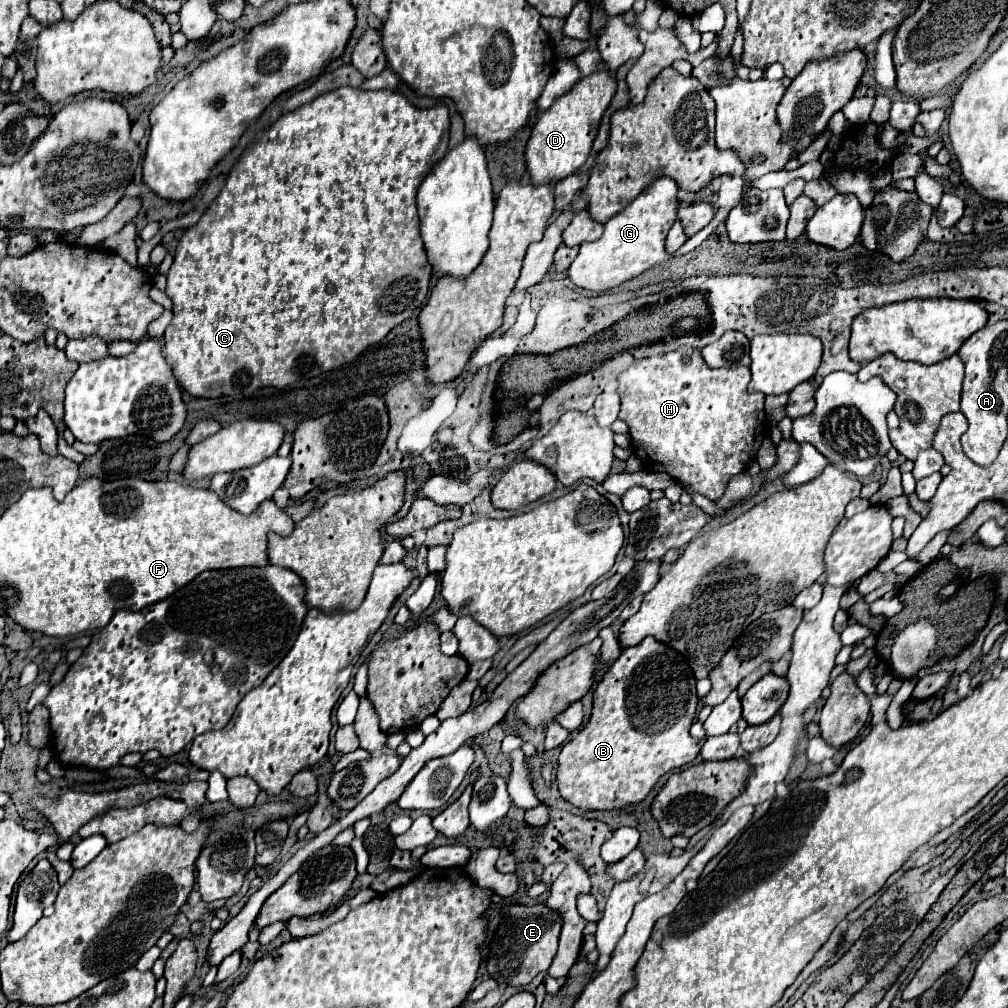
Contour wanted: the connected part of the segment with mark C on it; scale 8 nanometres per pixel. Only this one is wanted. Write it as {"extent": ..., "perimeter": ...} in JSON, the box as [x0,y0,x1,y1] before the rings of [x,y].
{"extent":[163,87,449,397],"perimeter":[[[339,87],[281,115],[269,129],[265,129],[261,141],[251,143],[227,173],[221,193],[213,199],[199,223],[189,227],[177,243],[175,259],[167,273],[165,291],[173,301],[173,321],[163,335],[163,353],[179,385],[193,397],[221,397],[239,393],[251,395],[259,387],[281,389],[303,377],[319,375],[353,361],[363,349],[379,343],[395,325],[403,323],[417,307],[421,307],[429,293],[431,263],[427,261],[419,233],[415,195],[421,181],[429,173],[429,167],[445,155],[447,141],[449,111],[443,103],[429,109],[419,109],[411,105],[403,93],[389,89],[365,91],[355,87]]]}

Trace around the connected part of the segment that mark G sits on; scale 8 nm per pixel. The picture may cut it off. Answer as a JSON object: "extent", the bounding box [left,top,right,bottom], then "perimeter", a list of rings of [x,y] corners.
{"extent":[567,177,679,291],"perimeter":[[[671,177],[653,179],[631,205],[603,225],[605,231],[597,241],[581,243],[579,255],[567,271],[569,279],[581,289],[607,291],[667,261],[671,255],[665,251],[665,237],[677,219],[677,191],[679,187]]]}

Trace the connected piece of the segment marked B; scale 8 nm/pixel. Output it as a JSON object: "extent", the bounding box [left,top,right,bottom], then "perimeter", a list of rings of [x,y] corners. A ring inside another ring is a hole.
{"extent":[557,637,701,809],"perimeter":[[[647,637],[641,643],[623,649],[595,689],[589,723],[561,749],[557,783],[563,799],[579,809],[621,809],[643,801],[659,777],[691,763],[699,755],[701,749],[697,739],[689,735],[695,709],[695,675],[681,653],[655,637]]]}

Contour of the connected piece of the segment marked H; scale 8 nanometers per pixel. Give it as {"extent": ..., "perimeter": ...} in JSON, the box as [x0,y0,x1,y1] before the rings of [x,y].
{"extent":[619,347,767,501],"perimeter":[[[679,347],[671,353],[663,353],[663,355],[655,355],[655,357],[647,357],[647,359],[639,359],[635,361],[627,371],[623,371],[619,375],[619,395],[621,395],[621,413],[619,419],[623,419],[629,425],[629,435],[633,439],[633,451],[641,457],[643,461],[643,469],[645,471],[663,471],[667,475],[671,475],[677,481],[689,483],[697,493],[709,497],[711,501],[719,499],[719,495],[723,495],[725,487],[727,487],[727,479],[731,479],[731,475],[737,475],[739,471],[745,471],[749,467],[749,463],[755,461],[757,449],[761,447],[761,441],[767,435],[767,423],[765,423],[765,411],[763,411],[763,393],[749,393],[747,385],[749,385],[749,367],[733,367],[733,369],[711,369],[703,363],[703,357],[697,349],[693,347]]]}

